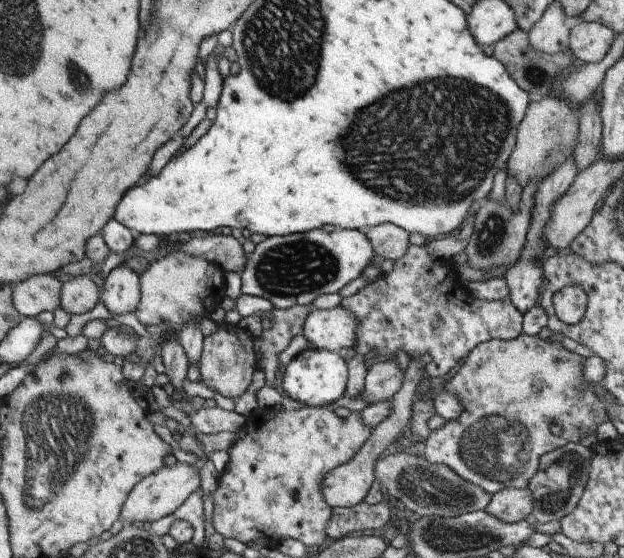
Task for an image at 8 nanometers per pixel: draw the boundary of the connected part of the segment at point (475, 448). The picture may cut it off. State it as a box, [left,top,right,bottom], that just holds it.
[423,333,608,494]

